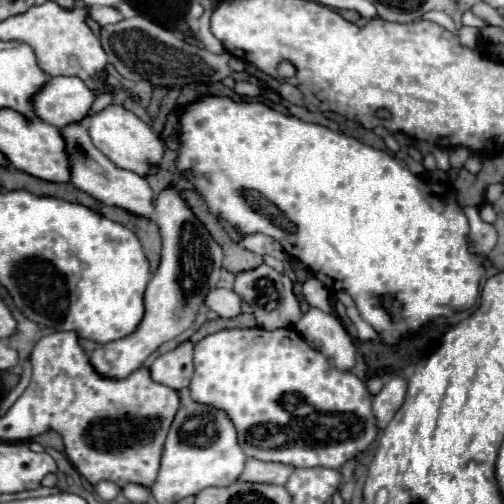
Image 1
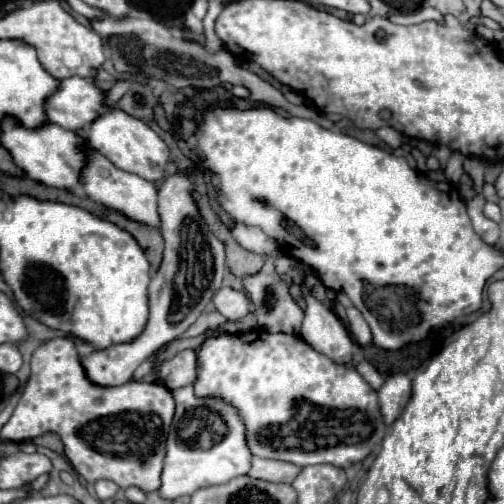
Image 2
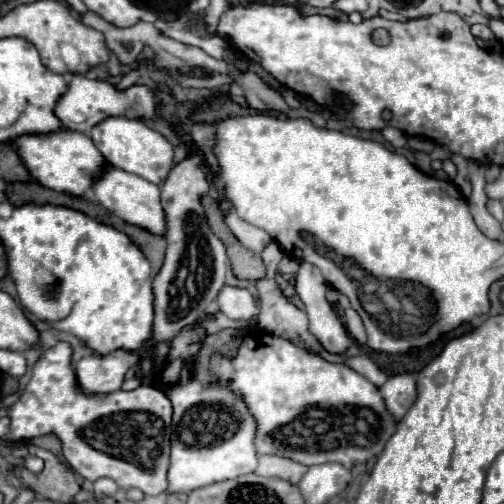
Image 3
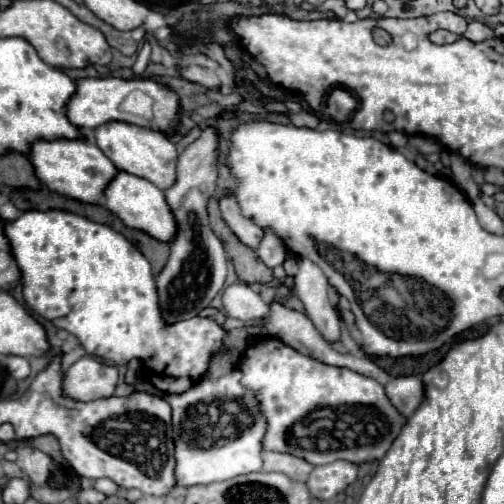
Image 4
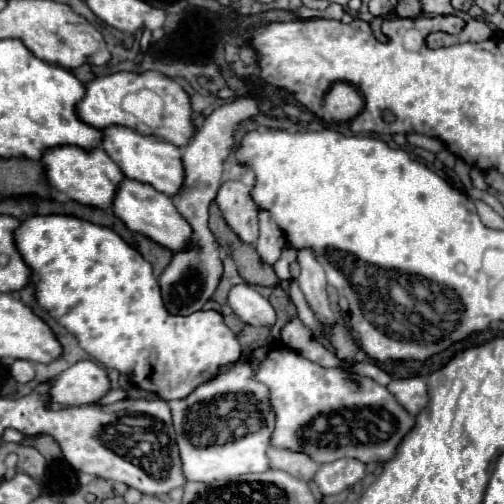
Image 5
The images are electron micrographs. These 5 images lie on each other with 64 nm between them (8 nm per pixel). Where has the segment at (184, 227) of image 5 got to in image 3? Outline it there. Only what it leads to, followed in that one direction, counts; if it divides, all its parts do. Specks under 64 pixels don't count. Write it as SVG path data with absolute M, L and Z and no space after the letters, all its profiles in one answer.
M108 164L108 168L104 168L104 176L100 176L96 184L92 184L92 194L106 210L114 212L128 224L146 228L152 234L164 234L166 220L164 220L164 210L160 206L160 190L156 184Z

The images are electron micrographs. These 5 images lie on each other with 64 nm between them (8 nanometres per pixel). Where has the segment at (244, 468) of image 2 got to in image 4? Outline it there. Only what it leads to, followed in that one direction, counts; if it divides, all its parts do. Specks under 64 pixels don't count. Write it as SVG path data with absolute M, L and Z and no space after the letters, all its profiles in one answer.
M232 370L218 380L200 380L188 392L168 394L172 406L172 440L176 458L176 486L212 484L232 476L262 470L262 438L266 420L258 408L254 392L240 384L240 370Z

